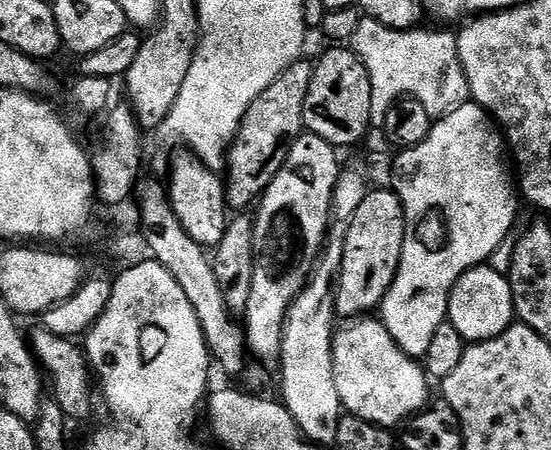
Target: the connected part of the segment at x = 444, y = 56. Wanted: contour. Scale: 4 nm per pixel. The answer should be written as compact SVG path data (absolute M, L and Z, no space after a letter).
M367 16L350 38L349 48L360 58L371 80L372 129L384 129L387 112L401 99L418 102L434 120L470 99L466 74L458 58L456 35L421 29L393 30Z

